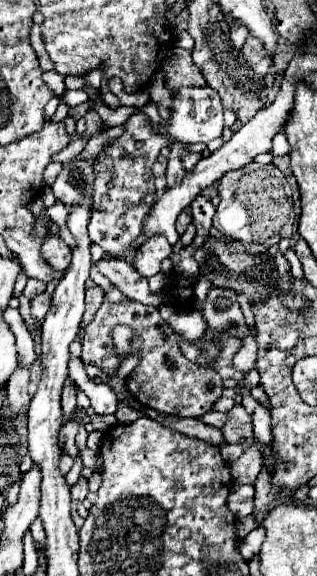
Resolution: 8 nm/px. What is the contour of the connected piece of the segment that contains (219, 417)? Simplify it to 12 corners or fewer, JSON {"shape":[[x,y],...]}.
{"shape":[[213,411],[201,417],[203,423],[211,427],[225,425],[227,413]]}

